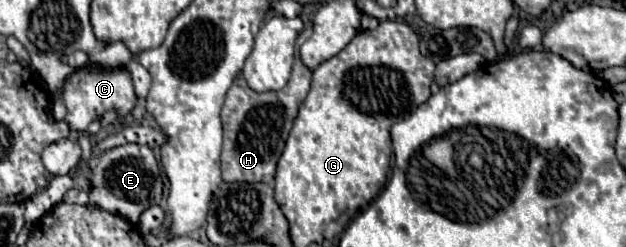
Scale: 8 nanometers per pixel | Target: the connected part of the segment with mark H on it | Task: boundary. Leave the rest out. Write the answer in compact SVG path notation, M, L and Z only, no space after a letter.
M304 29L296 39L296 57L294 71L288 85L280 91L256 93L252 91L244 77L236 77L228 89L224 107L222 107L222 127L224 127L224 147L222 147L222 177L228 183L270 183L276 173L276 163L282 155L284 143L296 119L300 103L310 91L312 71L304 67L300 59L300 45L312 35L312 29Z

